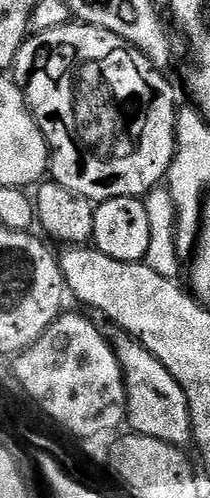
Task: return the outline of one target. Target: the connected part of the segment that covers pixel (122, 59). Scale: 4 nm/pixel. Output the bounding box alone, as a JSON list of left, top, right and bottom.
[16,23,179,203]

